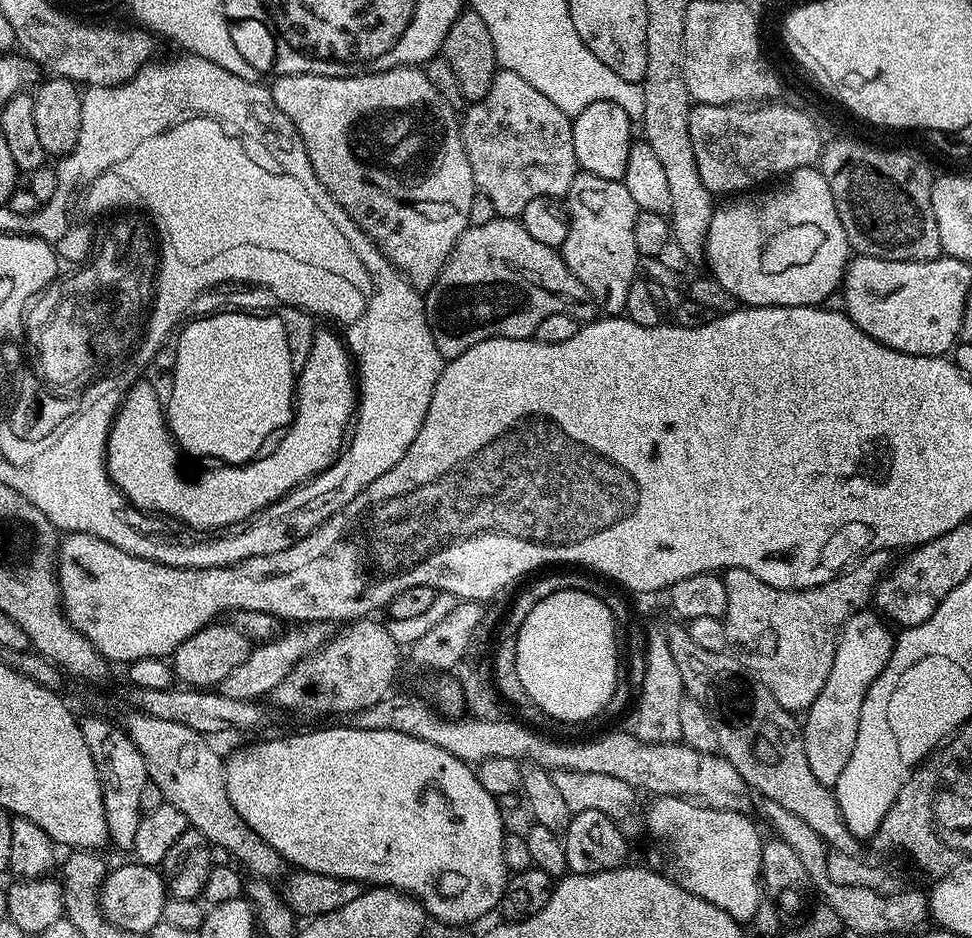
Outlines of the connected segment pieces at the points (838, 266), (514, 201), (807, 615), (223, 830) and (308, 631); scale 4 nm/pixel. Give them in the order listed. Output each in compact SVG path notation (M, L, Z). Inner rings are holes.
M819 167L795 168L789 172L783 182L773 183L763 190L752 190L747 194L737 195L729 204L724 204L715 209L710 218L710 230L704 239L704 254L706 265L710 271L711 279L717 280L741 304L750 308L810 308L825 303L827 296L837 295L838 289L844 283L844 274L848 271L850 249L846 230L842 230L842 222L838 218L838 210L834 206L834 194L830 194L830 182L820 173Z
M498 70L494 74L494 82L490 82L490 90L486 90L486 98L471 101L467 105L468 113L463 113L460 120L460 133L466 150L466 158L470 162L472 177L477 189L490 202L494 202L494 210L500 218L518 218L522 210L526 210L526 202L534 202L539 196L553 198L567 197L570 186L578 174L576 155L574 154L573 117L567 116L546 94L534 90L530 82L525 82L519 74Z
M888 550L868 552L830 582L813 588L775 588L762 582L762 578L754 578L754 574L745 568L730 568L723 573L728 605L722 619L731 651L757 680L761 680L766 690L778 698L778 706L787 712L800 714L809 708L814 698L818 698L818 690L826 686L830 666L834 664L836 638L840 635L840 628L855 612L869 607L876 583L893 563L892 556L893 553Z
M135 710L127 714L129 716L122 720L123 727L134 746L138 746L146 762L149 781L162 790L164 802L174 806L174 810L182 810L188 826L201 832L209 845L225 848L245 873L271 882L279 881L286 872L285 858L274 850L274 846L254 834L238 810L234 810L226 790L226 760L212 749L213 741L200 732L190 730L190 726L178 726L178 722L162 722L162 718Z
M324 622L289 628L292 629L289 632L287 629L275 640L269 640L253 647L250 658L246 658L246 662L242 662L242 666L237 666L227 678L222 678L218 686L219 692L226 698L238 698L239 700L260 700L265 698L264 696L271 697L277 686L286 678L286 674L290 674L290 670L294 670L294 666L302 662L302 658L306 658L311 652L327 644L330 639L329 625Z

